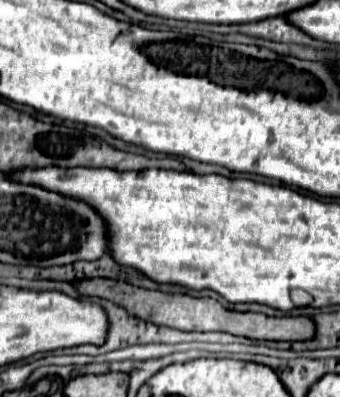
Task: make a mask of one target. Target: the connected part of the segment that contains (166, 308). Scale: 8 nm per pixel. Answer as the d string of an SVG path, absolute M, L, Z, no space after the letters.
M92 278L88 282L76 284L80 292L86 296L98 296L106 300L114 300L114 304L120 304L128 308L132 316L152 320L154 324L186 330L186 332L228 332L234 336L246 336L252 340L312 340L316 334L316 324L308 316L286 316L286 318L270 318L256 312L236 312L226 310L218 300L214 298L194 298L188 294L166 294L160 290L146 290L138 288L120 280L108 280L108 278Z

